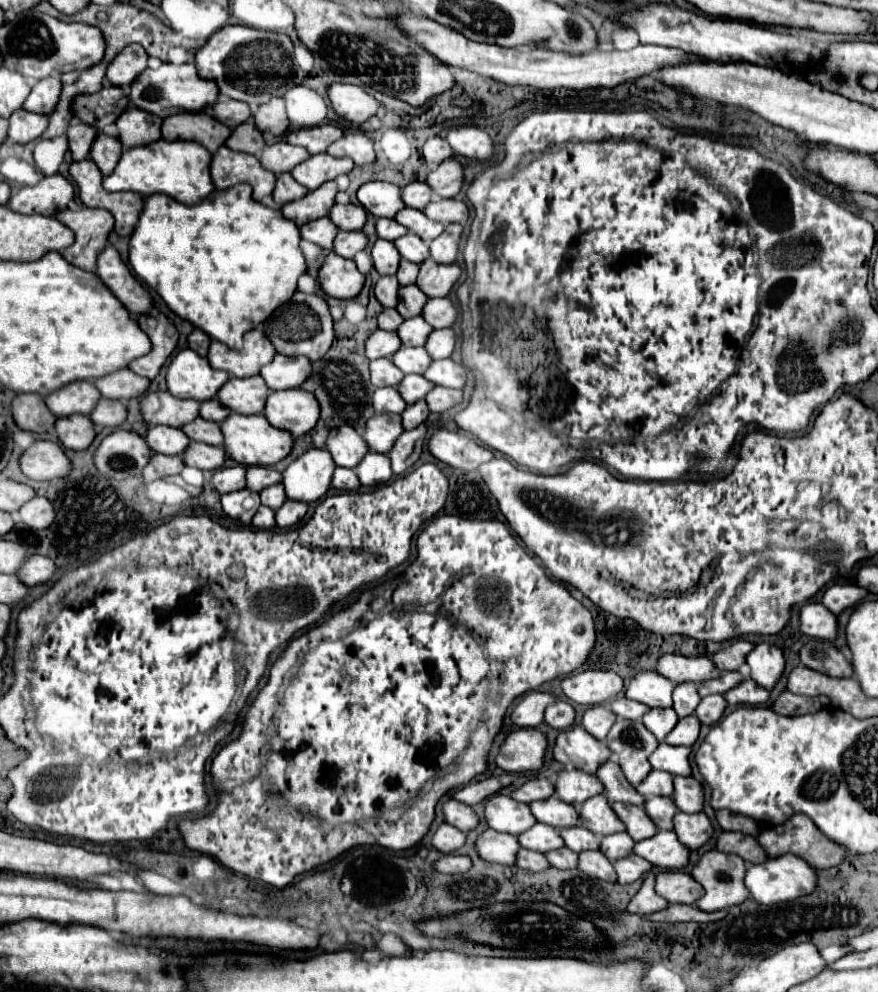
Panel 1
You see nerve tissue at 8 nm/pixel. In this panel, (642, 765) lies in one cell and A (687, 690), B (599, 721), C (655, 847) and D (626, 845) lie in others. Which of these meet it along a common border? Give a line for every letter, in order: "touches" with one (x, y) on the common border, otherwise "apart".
A: apart
B: touches (610, 728)
C: apart
D: apart

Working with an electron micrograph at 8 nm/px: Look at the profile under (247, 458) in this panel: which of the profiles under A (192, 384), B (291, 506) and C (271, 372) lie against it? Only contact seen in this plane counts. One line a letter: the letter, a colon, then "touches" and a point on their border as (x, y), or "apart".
A: apart
B: apart
C: apart

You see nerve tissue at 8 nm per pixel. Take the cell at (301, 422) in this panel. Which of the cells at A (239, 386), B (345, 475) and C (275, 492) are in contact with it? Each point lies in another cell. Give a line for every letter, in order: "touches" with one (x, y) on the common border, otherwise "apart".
A: touches (265, 402)
B: apart
C: apart

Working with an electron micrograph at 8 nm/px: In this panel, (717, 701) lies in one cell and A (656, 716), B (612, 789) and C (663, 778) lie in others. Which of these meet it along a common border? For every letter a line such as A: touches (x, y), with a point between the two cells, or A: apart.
A: apart
B: apart
C: apart

